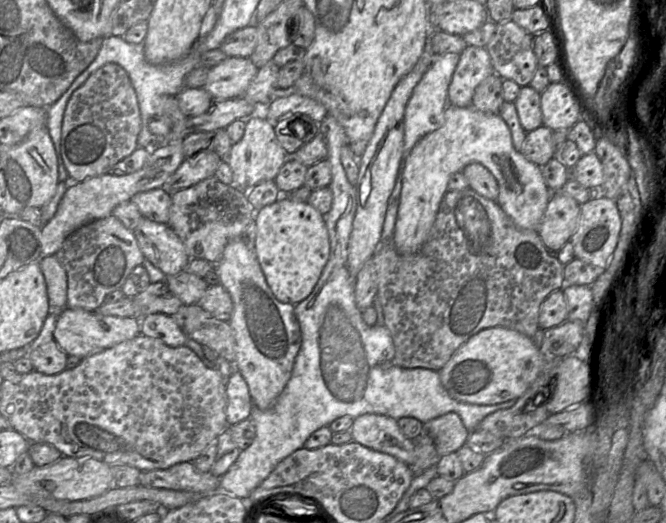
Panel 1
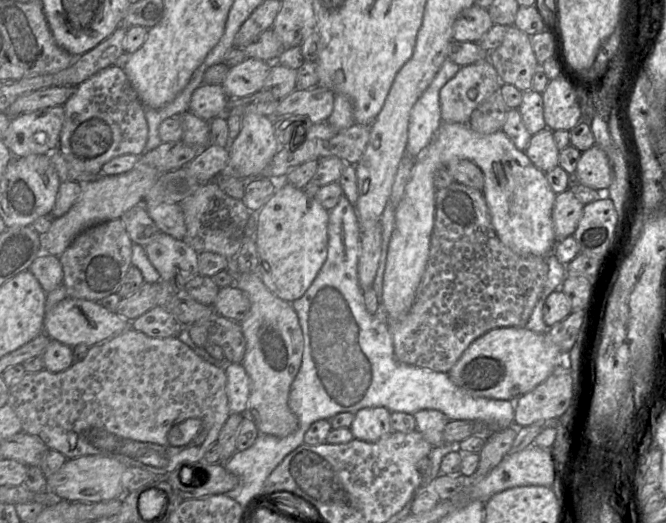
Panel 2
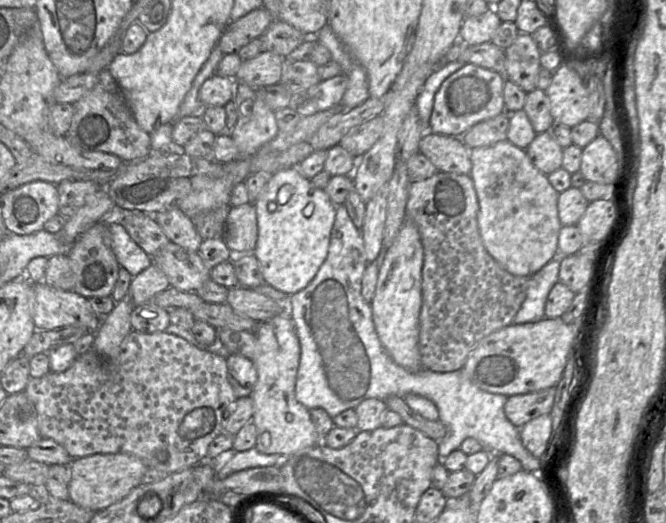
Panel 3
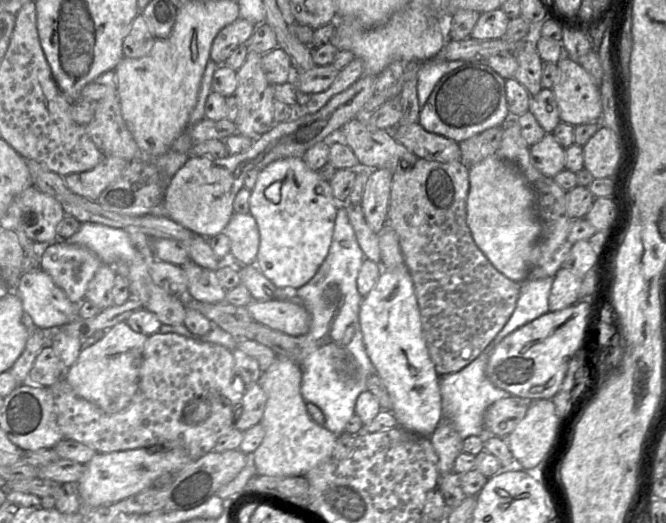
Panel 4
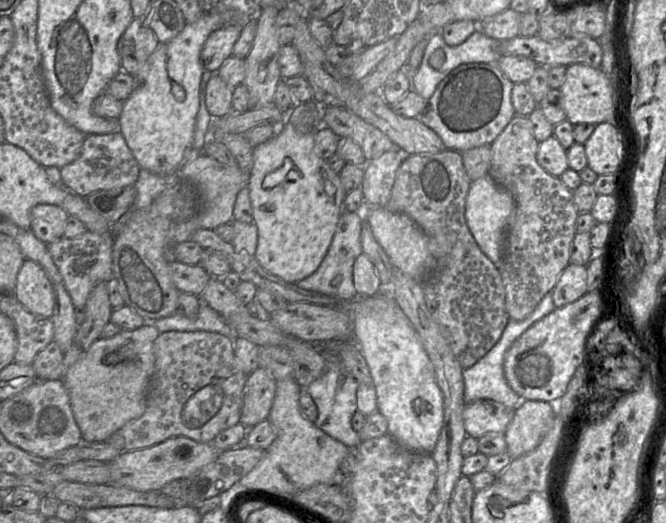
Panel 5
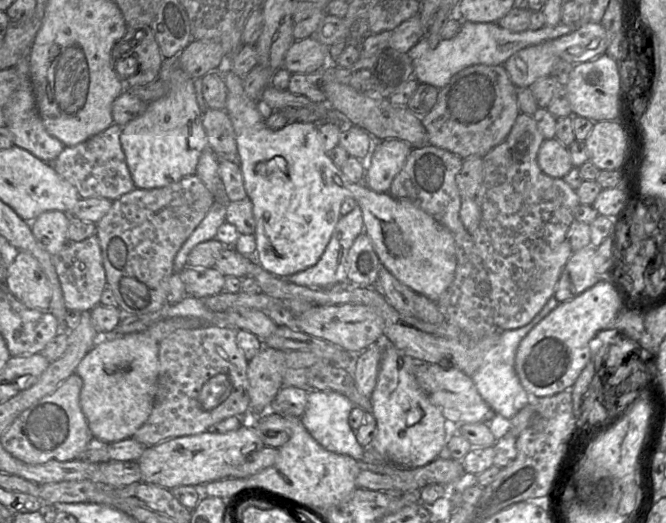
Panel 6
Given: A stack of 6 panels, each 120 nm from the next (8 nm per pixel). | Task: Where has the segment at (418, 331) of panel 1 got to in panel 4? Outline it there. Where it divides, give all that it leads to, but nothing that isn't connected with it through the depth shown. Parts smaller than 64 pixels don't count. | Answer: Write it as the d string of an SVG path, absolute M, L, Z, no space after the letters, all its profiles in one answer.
M418 158L407 170L393 172L387 225L397 234L404 263L414 285L423 335L439 376L459 372L493 341L514 312L521 283L497 271L475 244L466 222L469 167L461 160L438 162Z

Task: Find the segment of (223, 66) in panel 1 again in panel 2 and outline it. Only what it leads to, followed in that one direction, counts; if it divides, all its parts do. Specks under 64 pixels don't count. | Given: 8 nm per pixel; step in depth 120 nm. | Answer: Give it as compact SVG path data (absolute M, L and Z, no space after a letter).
M248 57L229 68L222 82L230 98L249 96L263 89L272 62Z

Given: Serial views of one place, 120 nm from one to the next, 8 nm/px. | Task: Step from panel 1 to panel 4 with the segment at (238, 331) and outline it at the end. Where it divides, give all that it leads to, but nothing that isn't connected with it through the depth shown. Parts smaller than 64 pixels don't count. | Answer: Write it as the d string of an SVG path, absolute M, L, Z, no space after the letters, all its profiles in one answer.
M277 356L261 374L258 383L264 390L267 401L260 423L265 436L253 452L256 475L305 476L310 470L332 458L337 436L309 416L300 391L301 381L300 365L283 356Z

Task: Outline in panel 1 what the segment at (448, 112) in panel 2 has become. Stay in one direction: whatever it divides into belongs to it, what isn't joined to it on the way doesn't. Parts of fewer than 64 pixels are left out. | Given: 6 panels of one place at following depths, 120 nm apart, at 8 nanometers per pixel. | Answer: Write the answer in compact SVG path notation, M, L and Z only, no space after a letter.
M467 46L460 54L459 62L448 87L449 104L457 107L471 106L475 88L493 73L487 50Z

